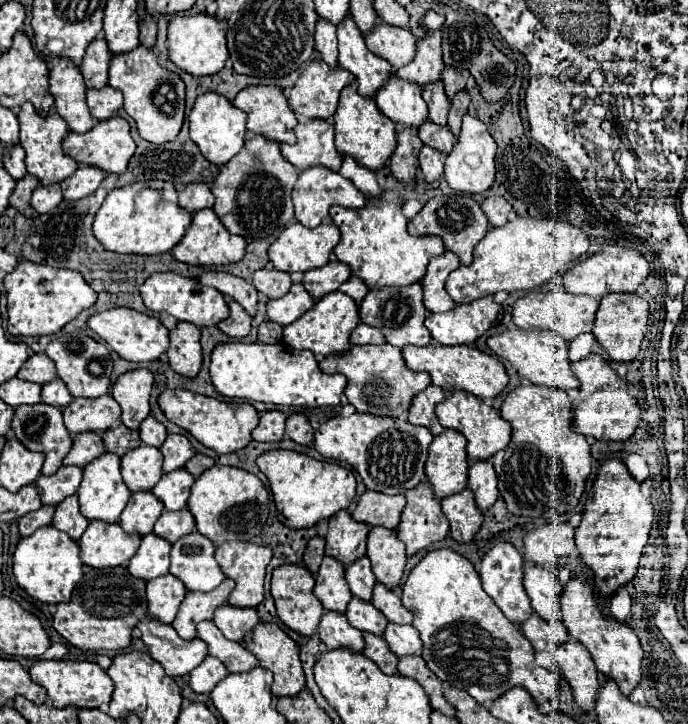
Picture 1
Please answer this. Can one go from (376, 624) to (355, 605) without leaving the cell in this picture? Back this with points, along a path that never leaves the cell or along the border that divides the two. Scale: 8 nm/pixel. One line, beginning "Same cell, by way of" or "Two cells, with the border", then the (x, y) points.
Same cell, by way of (370, 615)

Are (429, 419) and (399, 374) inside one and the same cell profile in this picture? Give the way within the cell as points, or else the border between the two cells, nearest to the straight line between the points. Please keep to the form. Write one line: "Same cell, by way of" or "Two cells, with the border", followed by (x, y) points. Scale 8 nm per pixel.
Two cells, with the border (407, 420), (408, 408), (412, 403), (412, 398), (414, 398), (414, 396), (418, 394), (418, 392), (424, 391), (431, 383)

